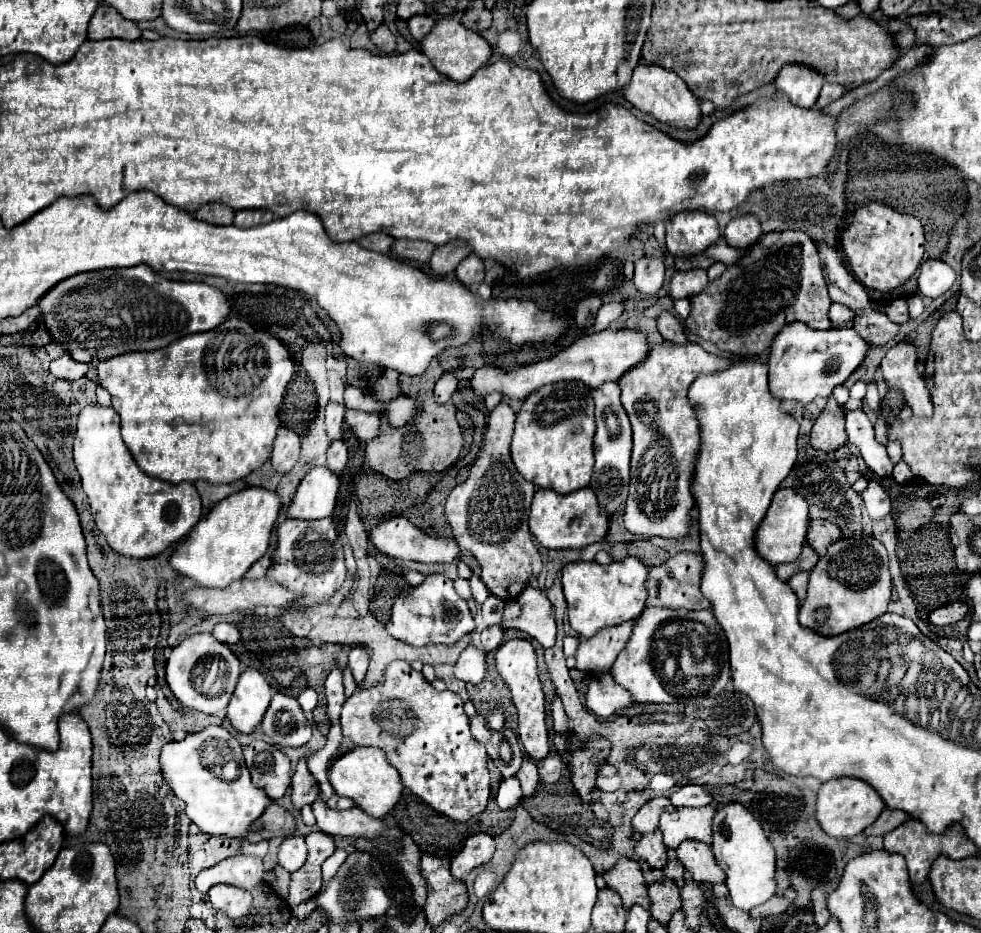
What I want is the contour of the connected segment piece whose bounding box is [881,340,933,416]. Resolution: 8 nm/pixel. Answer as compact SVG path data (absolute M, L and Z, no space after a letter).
M909 342L895 344L881 362L881 372L887 388L899 390L905 406L913 410L915 416L931 416L933 404L927 390L925 378L917 374L917 350Z

